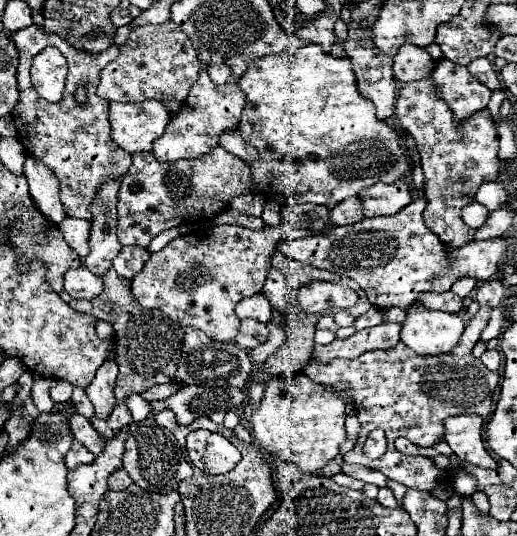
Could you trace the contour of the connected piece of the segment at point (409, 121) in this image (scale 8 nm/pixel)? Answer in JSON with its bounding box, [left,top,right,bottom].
[395,74,499,248]

